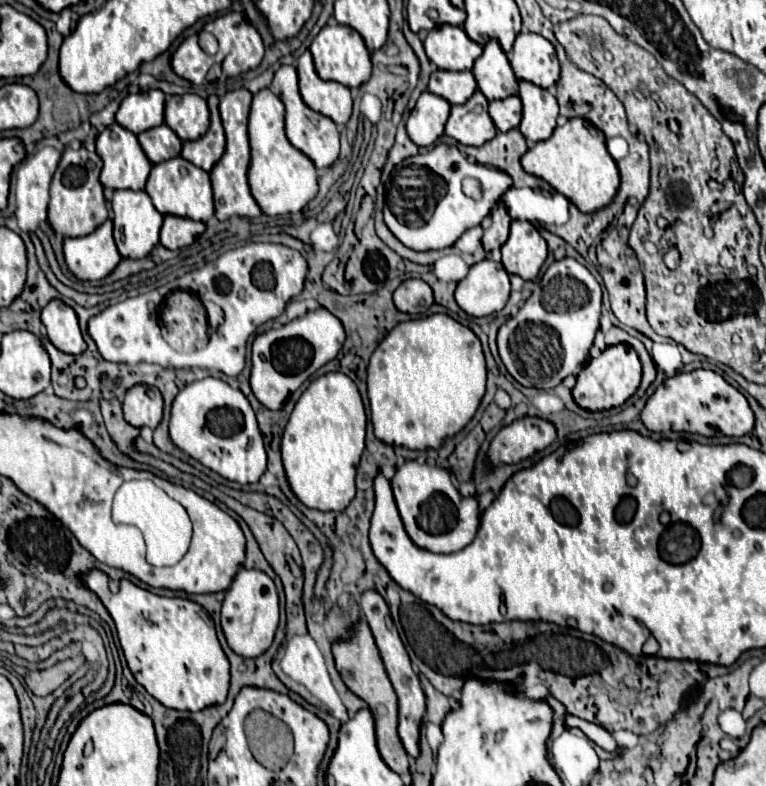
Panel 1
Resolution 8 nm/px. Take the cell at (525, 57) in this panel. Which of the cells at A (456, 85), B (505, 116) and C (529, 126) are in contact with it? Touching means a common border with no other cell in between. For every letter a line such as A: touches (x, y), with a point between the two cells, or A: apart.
A: apart
B: apart
C: touches (533, 83)

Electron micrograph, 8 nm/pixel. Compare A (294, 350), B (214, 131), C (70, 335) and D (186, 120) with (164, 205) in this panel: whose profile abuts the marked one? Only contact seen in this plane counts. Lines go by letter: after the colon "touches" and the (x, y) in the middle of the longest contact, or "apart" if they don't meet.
A: apart
B: touches (194, 164)
C: apart
D: apart

